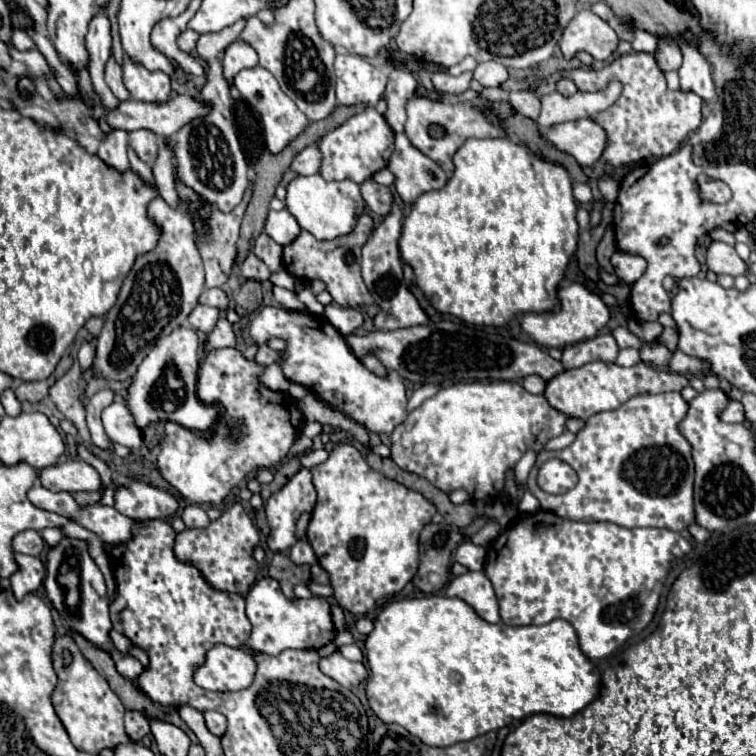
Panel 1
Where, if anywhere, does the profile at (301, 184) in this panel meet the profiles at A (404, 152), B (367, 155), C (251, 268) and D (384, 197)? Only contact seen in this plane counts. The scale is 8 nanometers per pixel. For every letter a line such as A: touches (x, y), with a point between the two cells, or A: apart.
A: apart
B: touches (338, 179)
C: apart
D: touches (362, 197)

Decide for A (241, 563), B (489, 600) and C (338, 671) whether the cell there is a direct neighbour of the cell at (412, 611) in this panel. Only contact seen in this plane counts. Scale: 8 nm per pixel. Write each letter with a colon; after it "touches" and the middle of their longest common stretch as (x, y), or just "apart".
A: apart
B: touches (472, 608)
C: touches (367, 673)

